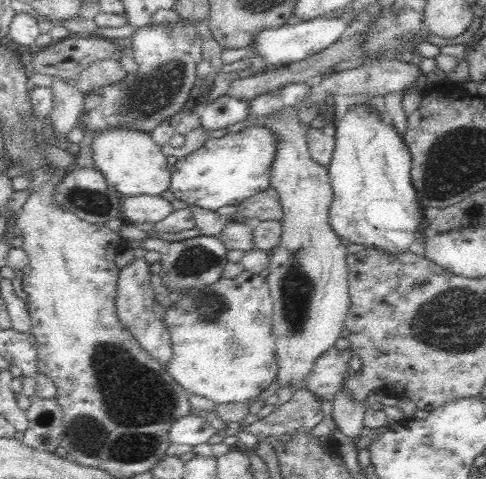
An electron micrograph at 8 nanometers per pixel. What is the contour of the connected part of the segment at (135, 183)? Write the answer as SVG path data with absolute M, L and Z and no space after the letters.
M110 128L94 132L91 144L94 168L105 177L109 189L113 189L121 198L140 196L158 196L171 186L171 172L167 157L152 140L150 133L127 128Z

